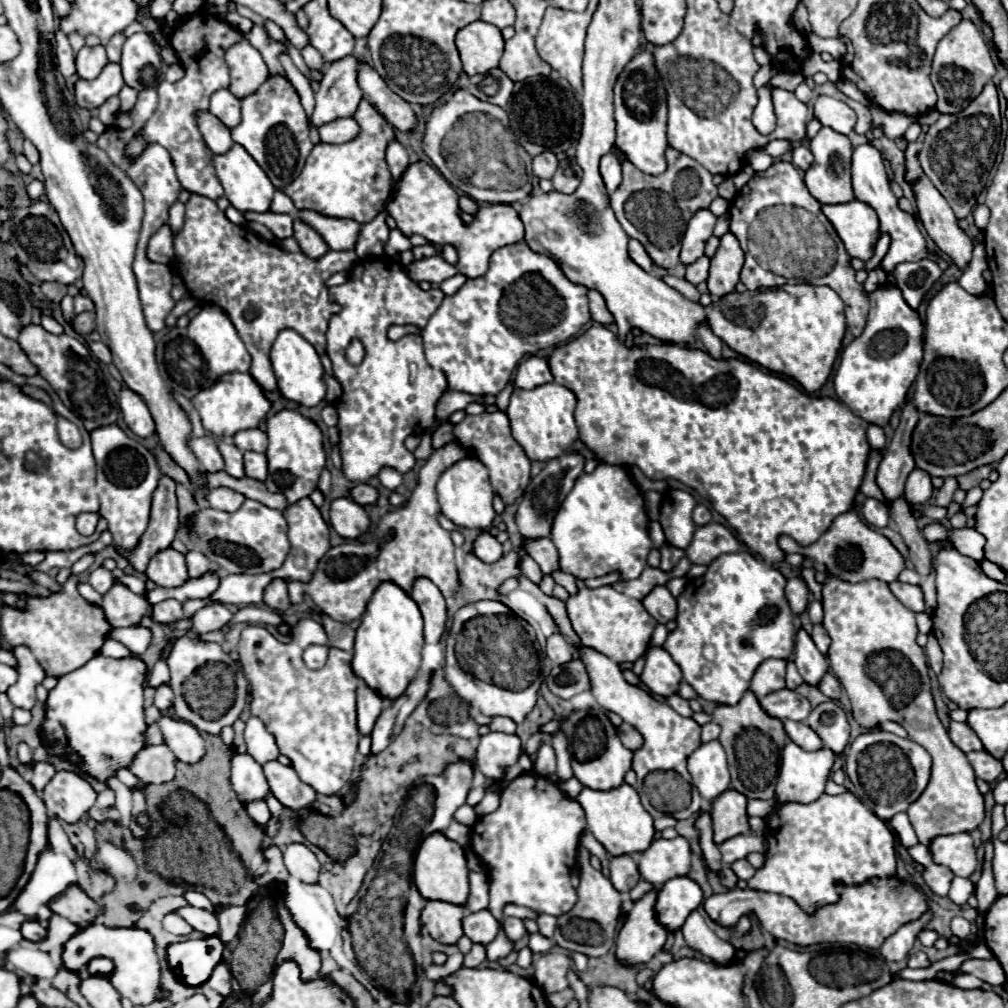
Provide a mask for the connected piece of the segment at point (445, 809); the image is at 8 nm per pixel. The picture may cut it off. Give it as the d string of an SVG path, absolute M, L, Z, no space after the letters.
M455 763L445 769L443 775L431 775L423 779L425 785L433 787L435 791L435 803L433 803L433 815L423 827L423 835L431 833L443 833L449 823L453 821L453 813L465 803L467 793L473 785L473 767L467 763Z

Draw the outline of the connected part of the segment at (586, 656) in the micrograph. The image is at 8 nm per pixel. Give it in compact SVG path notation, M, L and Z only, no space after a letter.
M581 647L577 653L587 665L587 673L591 677L591 693L597 699L597 703L605 711L615 711L625 723L633 725L645 739L643 747L635 751L633 757L633 771L637 773L637 781L643 781L643 777L655 769L673 769L683 779L691 779L687 771L687 757L701 745L701 727L693 719L681 717L665 701L653 699L653 695L649 695L641 687L629 685L619 665L609 657L603 657L601 653L595 653L587 647Z

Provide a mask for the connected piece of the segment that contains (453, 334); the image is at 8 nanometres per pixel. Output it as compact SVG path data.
M513 243L499 247L491 255L491 267L483 277L467 279L465 285L455 295L445 297L425 329L418 329L414 325L392 325L387 335L393 341L408 333L421 335L427 361L447 375L449 389L465 391L471 395L485 395L485 393L497 395L509 383L511 373L515 371L517 363L523 357L535 355L547 347L571 339L589 321L591 315L589 315L587 287L571 283L551 257L533 253L531 249L527 249L525 243Z

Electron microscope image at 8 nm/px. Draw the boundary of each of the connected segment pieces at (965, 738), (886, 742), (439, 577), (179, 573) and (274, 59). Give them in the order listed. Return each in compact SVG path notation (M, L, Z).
M951 721L949 737L951 737L951 741L953 741L963 753L969 753L969 751L981 751L981 749L983 749L979 737L975 737L973 729L971 729L967 723Z
M879 729L861 733L847 749L847 759L845 759L845 773L853 783L853 793L863 801L867 809L871 809L877 817L891 819L899 811L907 811L907 805L911 805L927 787L929 783L929 773L931 773L931 755L917 745L911 739L901 739L893 733L885 733Z
M451 441L435 449L435 453L421 467L419 483L411 493L409 501L399 509L383 515L373 537L367 537L365 543L361 543L359 539L347 541L343 545L331 547L325 553L325 557L317 565L313 579L305 585L305 593L311 595L319 611L341 623L361 619L373 591L385 581L395 583L405 593L411 593L415 579L427 577L439 587L445 599L455 595L459 587L455 545L451 541L451 533L445 531L437 521L441 507L437 503L435 483L445 469L449 469L455 461L463 457L467 457L467 449L459 441Z
M171 547L163 549L149 561L145 575L159 587L179 587L189 579L185 555L177 553Z
M201 9L201 11L185 17L183 21L179 21L179 25L171 31L169 43L175 49L177 57L181 59L185 75L183 75L183 79L179 79L175 83L161 81L163 85L161 83L157 85L159 107L153 113L153 117L147 121L147 125L141 129L141 135L127 147L129 155L137 155L145 143L149 143L149 141L159 143L161 147L165 147L169 151L181 187L187 189L189 193L197 193L197 195L203 195L209 199L219 199L223 195L223 189L221 189L221 183L213 169L213 161L211 161L213 153L207 149L207 145L199 133L197 113L209 109L209 97L215 91L229 87L229 67L225 63L225 51L243 39L249 41L257 51L261 51L263 61L267 63L271 75L285 75L285 69L279 63L279 55L287 53L287 47L283 43L275 41L267 33L265 27L253 25L251 31L241 33L235 27L231 27L225 19L211 15L207 9Z

